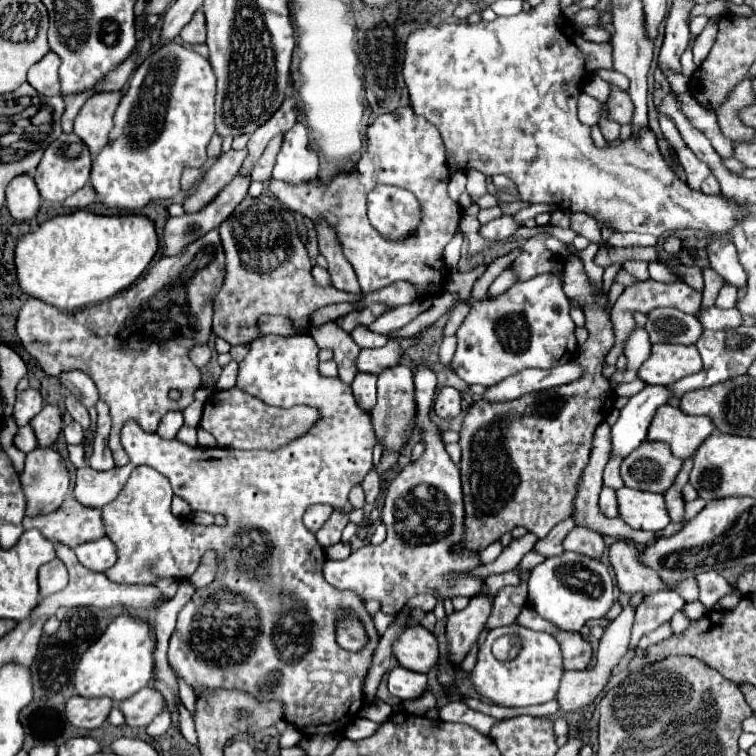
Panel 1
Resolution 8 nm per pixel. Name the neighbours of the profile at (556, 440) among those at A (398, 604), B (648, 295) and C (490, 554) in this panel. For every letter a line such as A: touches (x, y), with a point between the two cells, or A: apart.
A: touches (464, 512)
B: touches (613, 337)
C: touches (489, 545)

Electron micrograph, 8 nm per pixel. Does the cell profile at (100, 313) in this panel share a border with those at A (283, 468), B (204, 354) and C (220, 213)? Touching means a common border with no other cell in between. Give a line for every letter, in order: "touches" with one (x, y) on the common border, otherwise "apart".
A: touches (138, 425)
B: touches (190, 352)
C: touches (190, 242)

